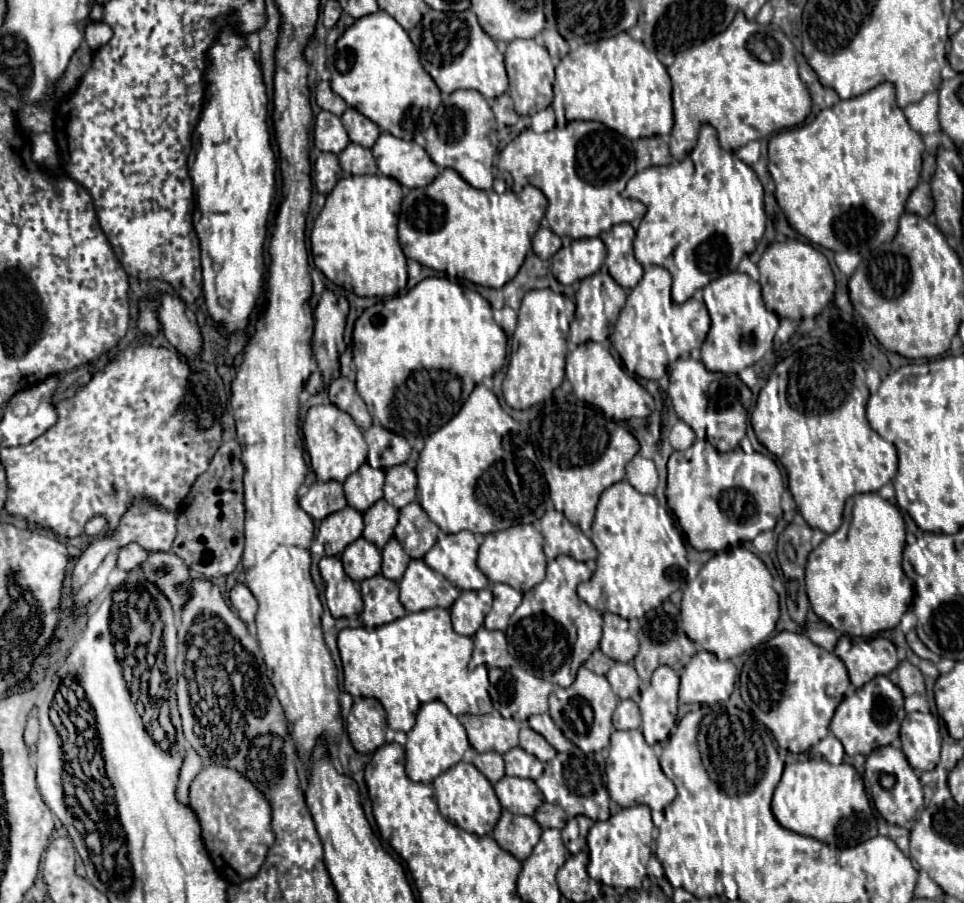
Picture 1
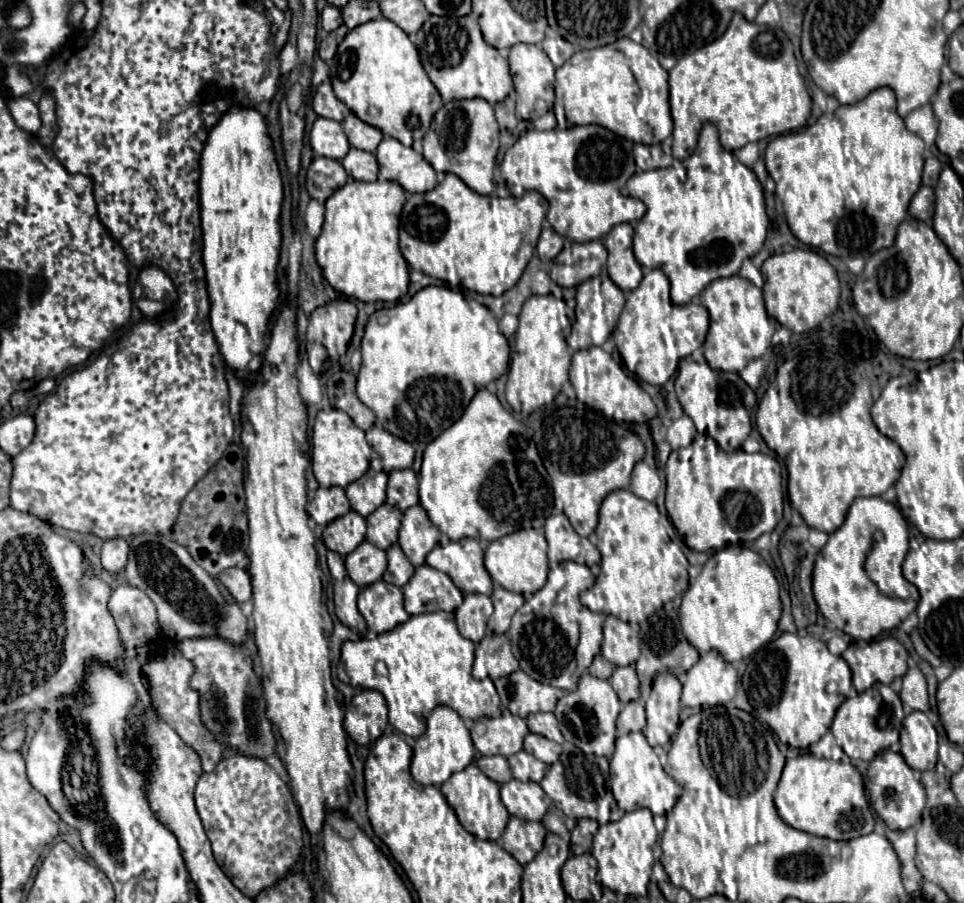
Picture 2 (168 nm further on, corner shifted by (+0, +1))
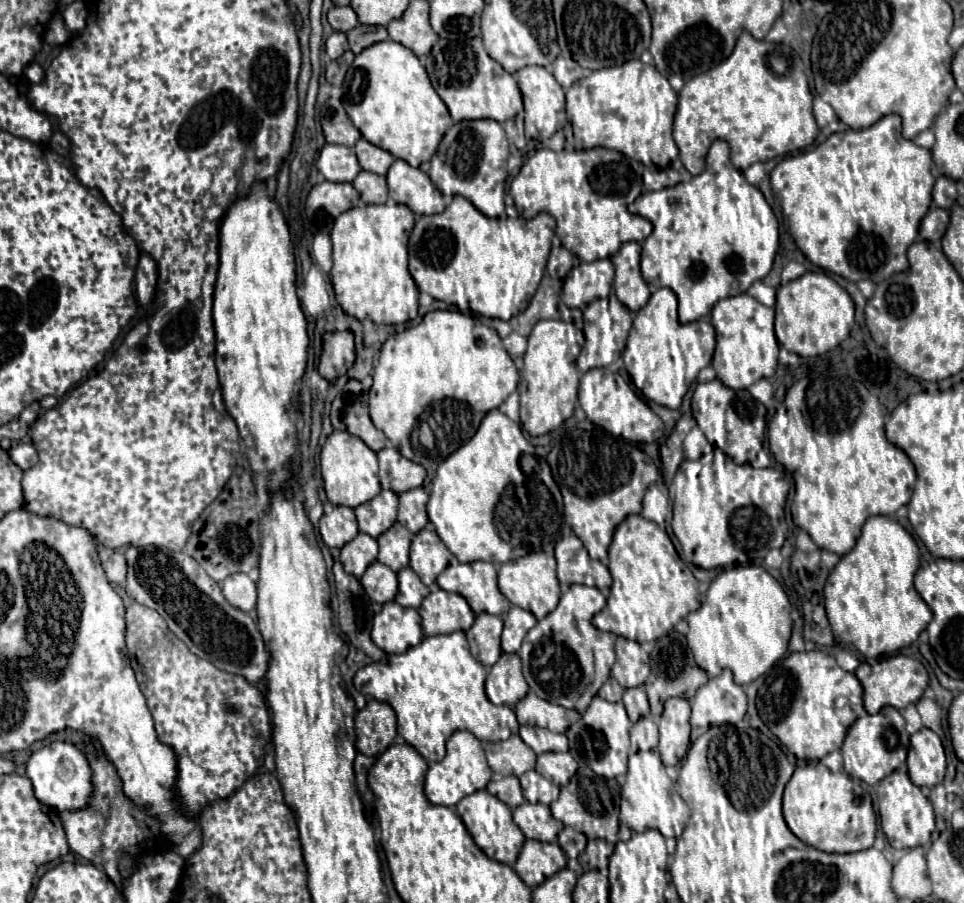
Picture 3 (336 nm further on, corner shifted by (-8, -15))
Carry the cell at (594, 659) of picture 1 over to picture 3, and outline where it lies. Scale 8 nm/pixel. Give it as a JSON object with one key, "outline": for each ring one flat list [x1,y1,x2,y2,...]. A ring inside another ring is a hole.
{"outline":[[609,678,607,684,603,684,599,690,599,698,609,700,609,702,621,702,621,696,623,696,623,688,613,678]]}

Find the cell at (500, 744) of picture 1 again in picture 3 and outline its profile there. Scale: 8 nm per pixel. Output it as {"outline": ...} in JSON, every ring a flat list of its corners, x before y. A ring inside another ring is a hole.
{"outline":[[511,736,503,742,483,742,487,762,497,774,521,776,535,768,535,752,519,738]]}

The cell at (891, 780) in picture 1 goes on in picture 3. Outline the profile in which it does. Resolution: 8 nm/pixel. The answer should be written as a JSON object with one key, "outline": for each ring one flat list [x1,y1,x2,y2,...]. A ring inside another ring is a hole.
{"outline":[[893,772,887,778,883,778,877,788,877,800,879,800,879,816,881,816,881,828,889,840,889,844,897,850,901,848,917,848,925,846,931,840,931,832,935,830,935,814,931,802,925,798,919,786,915,786,905,772]]}

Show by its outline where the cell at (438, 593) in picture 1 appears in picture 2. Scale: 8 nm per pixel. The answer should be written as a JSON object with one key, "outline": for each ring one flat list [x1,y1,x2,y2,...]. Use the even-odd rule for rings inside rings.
{"outline":[[429,564,415,568,411,580,403,586,405,610,409,614,423,612,455,612,455,608,463,602,461,590,451,582,451,578]]}

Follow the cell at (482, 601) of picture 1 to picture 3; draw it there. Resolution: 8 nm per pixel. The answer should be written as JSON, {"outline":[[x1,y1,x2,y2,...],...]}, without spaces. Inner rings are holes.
{"outline":[[479,614,475,618,475,624,465,632,471,646,471,654,485,668,491,668,501,656,501,630,503,630,501,616]]}

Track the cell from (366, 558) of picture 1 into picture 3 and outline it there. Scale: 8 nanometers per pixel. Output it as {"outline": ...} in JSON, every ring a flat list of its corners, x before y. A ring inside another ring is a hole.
{"outline":[[375,562,367,568,367,572,361,576,361,584,367,596,379,604,391,602,397,594,397,574,381,562]]}

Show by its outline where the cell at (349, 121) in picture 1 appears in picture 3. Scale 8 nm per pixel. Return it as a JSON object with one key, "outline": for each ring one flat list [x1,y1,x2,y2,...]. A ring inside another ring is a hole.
{"outline":[[361,138,355,144,355,154,357,154,357,160,359,160,359,164,361,164,363,170,379,174,379,176,385,176,387,170,389,170,389,166,391,166,391,162,395,160,387,150,373,146,365,138]]}

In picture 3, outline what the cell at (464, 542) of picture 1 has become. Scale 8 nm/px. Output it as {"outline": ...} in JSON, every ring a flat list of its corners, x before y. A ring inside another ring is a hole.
{"outline":[[491,562,449,564,437,578,437,586,463,596,475,614,505,614,511,604,497,588,497,570]]}

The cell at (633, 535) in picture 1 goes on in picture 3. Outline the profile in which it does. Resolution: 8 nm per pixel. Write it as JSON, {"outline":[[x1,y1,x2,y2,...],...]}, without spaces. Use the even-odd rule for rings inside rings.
{"outline":[[627,516,625,522,619,524,609,546,609,572,613,576,613,586,607,606,593,618,599,630,635,642,653,642,701,606,697,600,697,580,675,552,667,532,643,516]]}

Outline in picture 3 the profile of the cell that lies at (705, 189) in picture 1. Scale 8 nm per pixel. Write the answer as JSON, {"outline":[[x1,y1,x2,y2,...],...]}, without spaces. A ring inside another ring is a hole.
{"outline":[[715,140,711,144,705,165,705,172,693,176,689,182,679,182,677,186,659,192,645,192,628,206,629,212,647,218,653,224,653,232,643,242,641,252,643,278,655,288,671,288,677,294,681,324,699,320,709,314,721,298,743,294,755,280,765,278,779,248,777,218,763,194,731,164,729,144,725,140]]}

